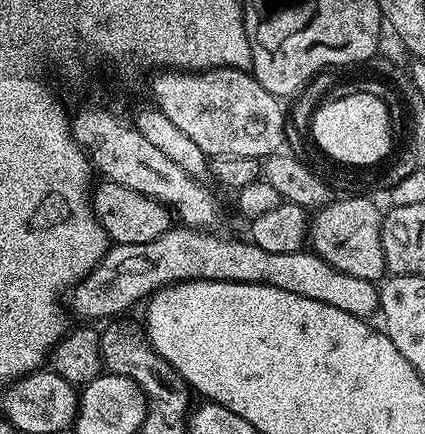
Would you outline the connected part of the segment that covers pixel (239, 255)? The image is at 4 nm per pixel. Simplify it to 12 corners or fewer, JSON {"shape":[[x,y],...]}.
{"shape":[[173,227],[112,244],[70,290],[84,322],[179,281],[281,287],[370,318],[376,282],[310,251]]}

